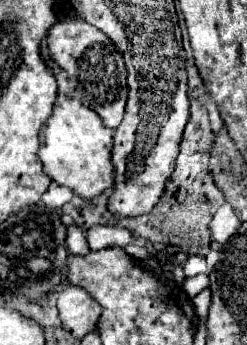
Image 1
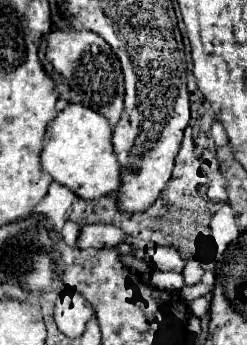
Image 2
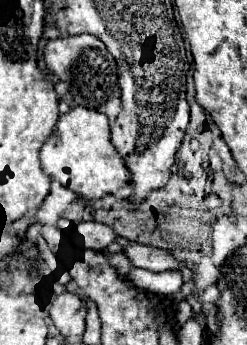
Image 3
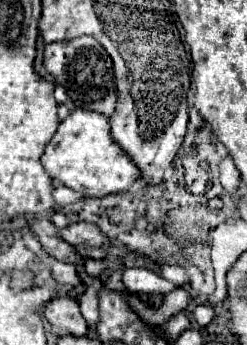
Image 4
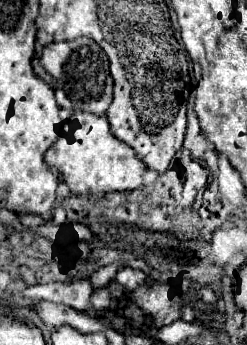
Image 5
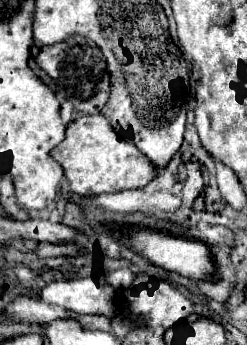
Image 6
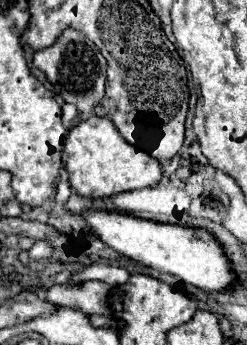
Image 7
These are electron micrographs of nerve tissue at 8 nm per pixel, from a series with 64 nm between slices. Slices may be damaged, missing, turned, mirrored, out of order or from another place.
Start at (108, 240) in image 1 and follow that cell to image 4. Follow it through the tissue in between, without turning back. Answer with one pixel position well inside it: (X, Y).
(76, 234)

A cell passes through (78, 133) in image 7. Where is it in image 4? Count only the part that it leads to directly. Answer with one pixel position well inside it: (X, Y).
(83, 156)

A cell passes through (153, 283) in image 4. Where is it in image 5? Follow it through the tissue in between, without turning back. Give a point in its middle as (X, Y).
(131, 279)

